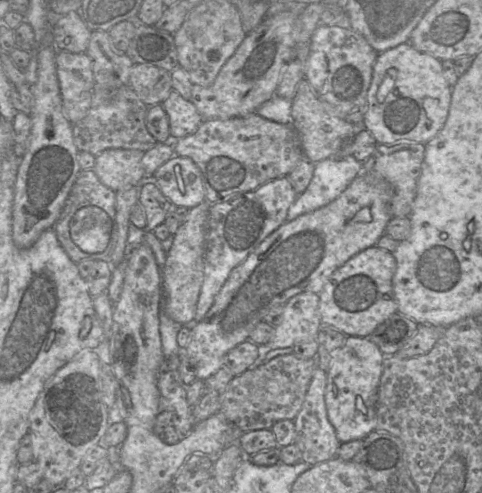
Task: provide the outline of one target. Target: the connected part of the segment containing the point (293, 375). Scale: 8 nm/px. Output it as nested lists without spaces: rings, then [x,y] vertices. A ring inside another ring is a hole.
[[[294,353],[279,355],[268,362],[258,362],[229,382],[222,396],[219,412],[241,432],[271,429],[273,424],[284,419],[293,421],[302,407],[316,367],[316,358],[301,359]]]

